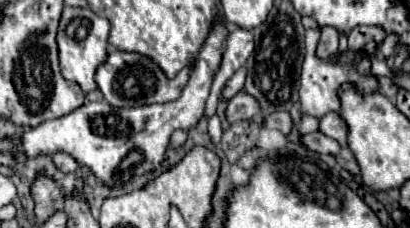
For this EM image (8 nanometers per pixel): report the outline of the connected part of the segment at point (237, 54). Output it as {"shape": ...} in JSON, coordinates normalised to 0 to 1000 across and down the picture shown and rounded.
{"shape":[[[568,127],[549,180],[549,224],[544,224],[544,276],[534,320],[520,346],[520,382],[505,434],[505,469],[500,469],[500,513],[515,513],[529,496],[529,443],[534,443],[534,408],[539,382],[554,364],[554,346],[563,346],[563,329],[598,285],[602,250],[617,232],[617,145],[607,127]]]}

